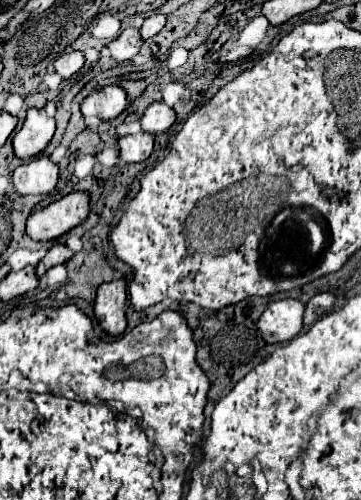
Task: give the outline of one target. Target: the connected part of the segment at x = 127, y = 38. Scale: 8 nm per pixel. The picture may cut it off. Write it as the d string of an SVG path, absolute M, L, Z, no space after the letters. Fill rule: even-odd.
M126 28L116 40L112 40L108 44L108 50L112 52L112 58L122 64L122 62L128 62L132 60L142 48L142 38L140 38L140 32L138 30L132 30L132 28Z

